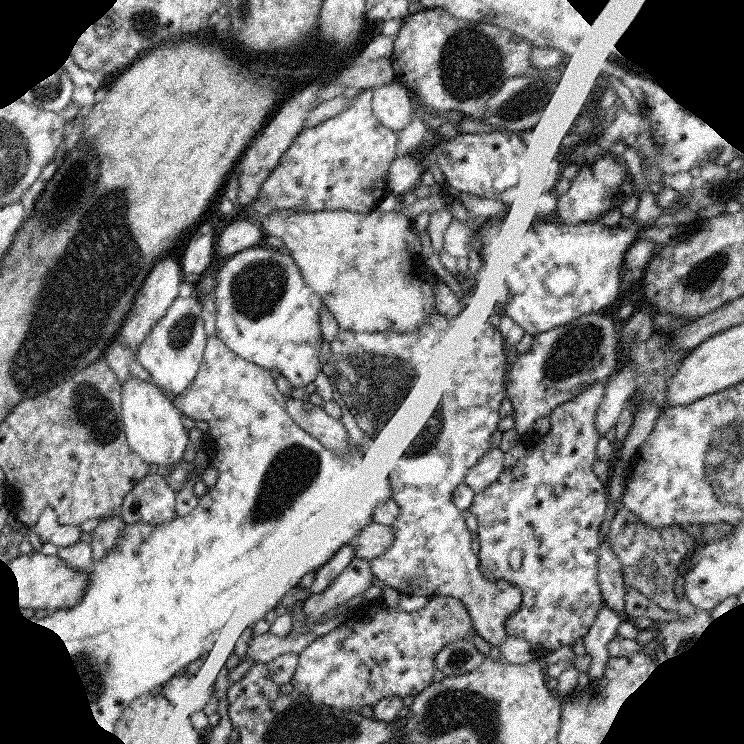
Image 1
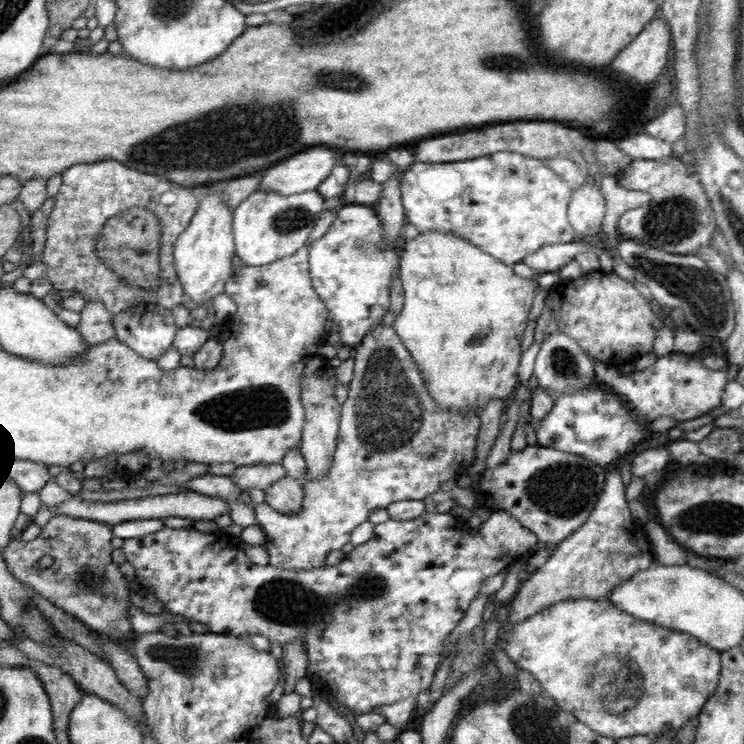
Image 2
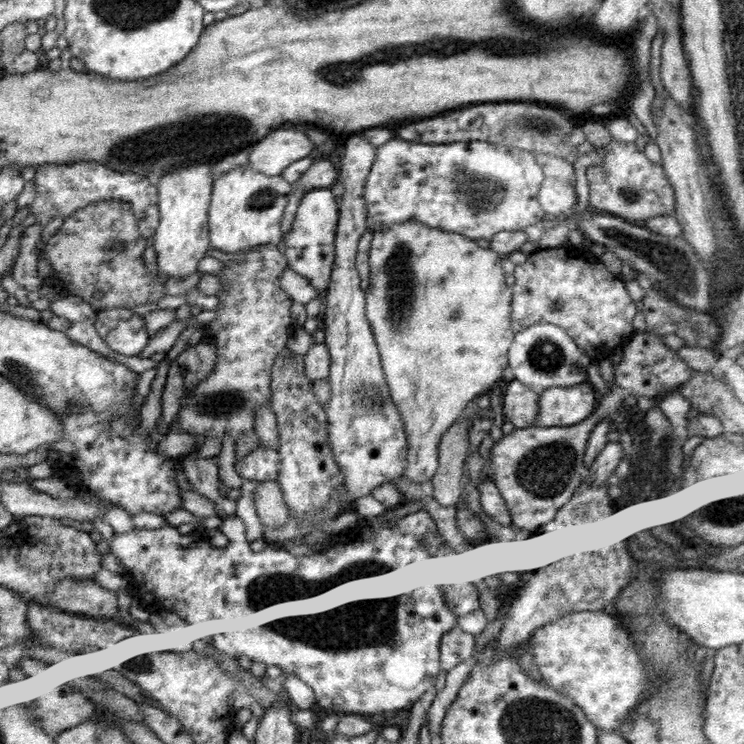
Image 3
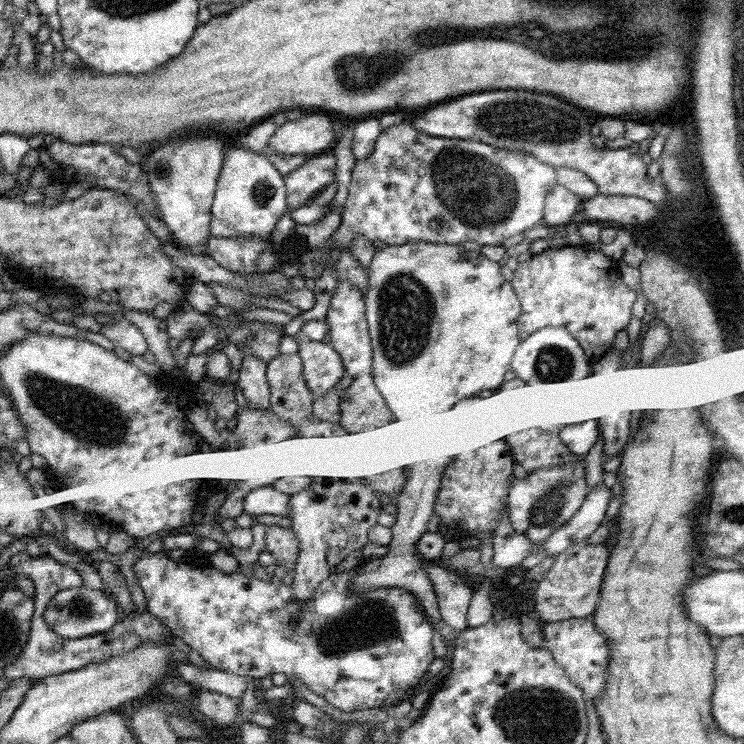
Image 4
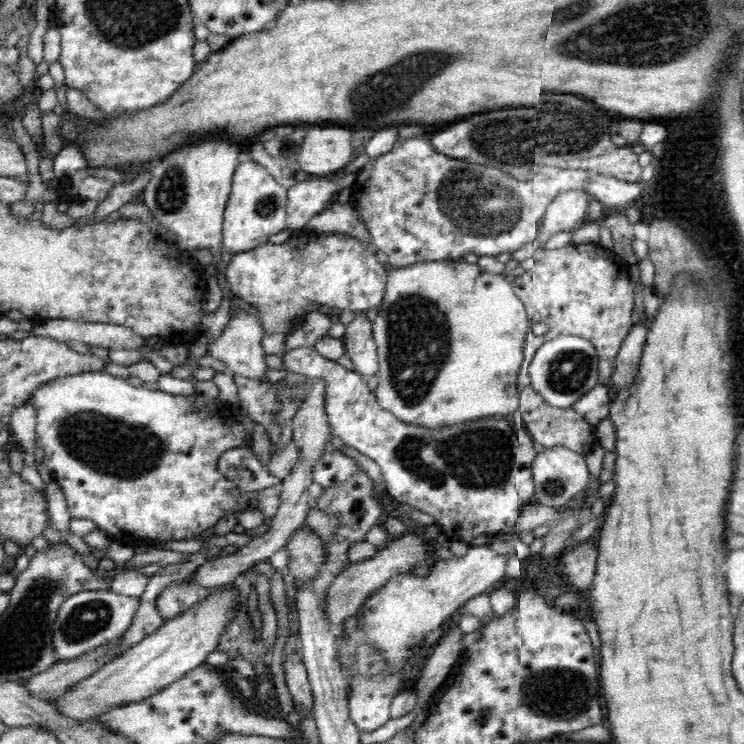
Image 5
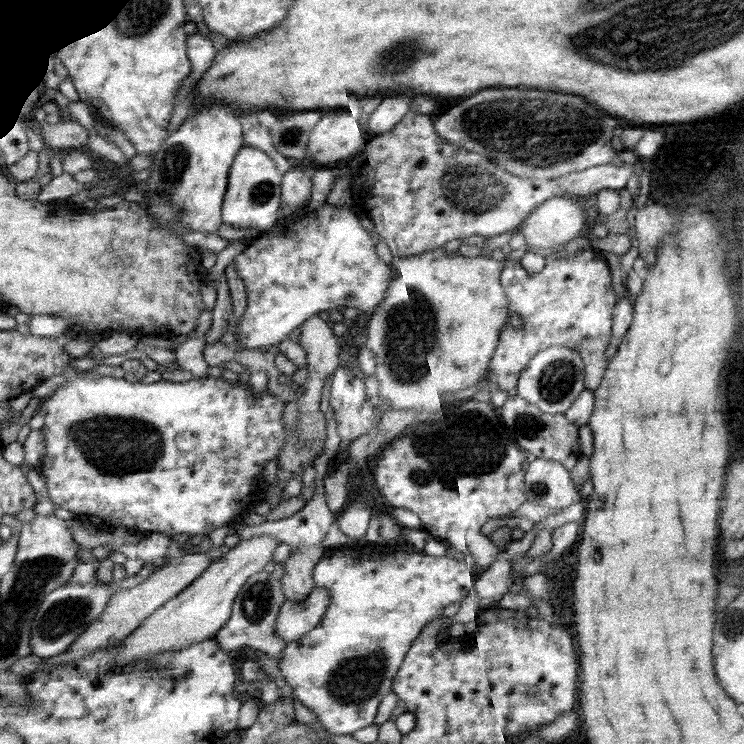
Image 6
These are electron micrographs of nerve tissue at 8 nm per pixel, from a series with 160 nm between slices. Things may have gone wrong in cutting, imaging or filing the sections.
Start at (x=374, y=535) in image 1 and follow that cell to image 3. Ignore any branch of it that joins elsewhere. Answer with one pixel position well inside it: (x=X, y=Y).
(x=273, y=511)

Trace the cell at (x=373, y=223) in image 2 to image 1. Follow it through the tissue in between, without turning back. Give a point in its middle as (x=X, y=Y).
(x=266, y=313)

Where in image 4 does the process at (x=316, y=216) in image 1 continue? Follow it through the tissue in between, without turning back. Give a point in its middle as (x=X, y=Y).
(x=443, y=323)

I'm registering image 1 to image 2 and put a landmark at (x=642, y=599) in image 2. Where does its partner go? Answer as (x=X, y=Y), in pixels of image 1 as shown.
(x=718, y=374)

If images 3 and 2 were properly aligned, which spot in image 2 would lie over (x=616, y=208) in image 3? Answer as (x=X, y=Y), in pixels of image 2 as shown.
(x=645, y=228)

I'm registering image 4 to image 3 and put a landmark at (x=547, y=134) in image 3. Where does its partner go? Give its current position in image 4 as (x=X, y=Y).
(x=548, y=130)

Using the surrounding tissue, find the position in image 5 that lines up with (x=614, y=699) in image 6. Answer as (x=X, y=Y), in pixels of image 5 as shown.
(x=634, y=694)

